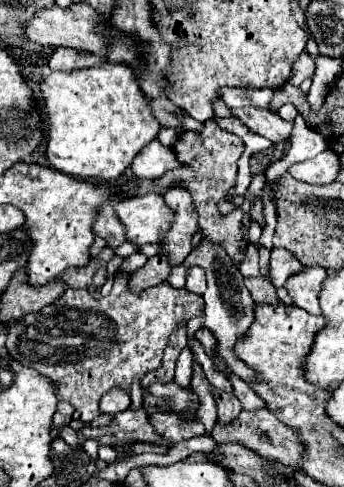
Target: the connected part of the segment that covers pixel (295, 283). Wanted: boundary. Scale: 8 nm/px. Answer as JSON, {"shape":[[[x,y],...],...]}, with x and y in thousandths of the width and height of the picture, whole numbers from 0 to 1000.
{"shape":[[[898,546],[852,567],[834,571],[828,591],[858,620],[858,628],[892,637],[898,645],[927,649],[927,600],[933,600],[933,579],[951,571],[945,550],[933,546]]]}

